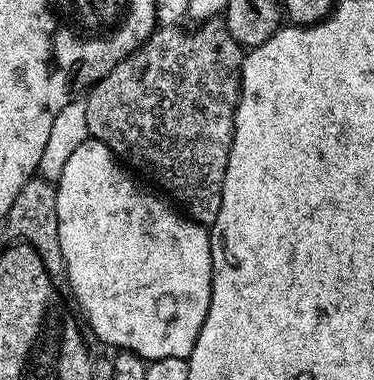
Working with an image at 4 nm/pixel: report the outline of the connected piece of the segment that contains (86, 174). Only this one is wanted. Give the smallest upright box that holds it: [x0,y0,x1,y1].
[55,140,212,362]

